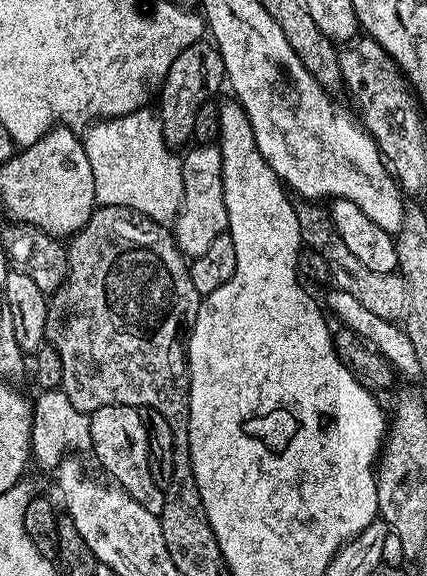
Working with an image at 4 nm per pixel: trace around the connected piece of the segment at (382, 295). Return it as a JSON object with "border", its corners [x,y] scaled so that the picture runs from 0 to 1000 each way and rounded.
{"border":[[[703,352],[693,359],[691,370],[710,424],[742,441],[752,441],[761,448],[761,455],[770,455],[775,486],[792,505],[827,510],[827,517],[836,517],[836,524],[845,524],[845,531],[855,531],[855,538],[883,545],[883,552],[934,559],[951,550],[958,503],[953,491],[944,488],[944,481],[934,477],[932,470],[916,472],[904,479],[902,476],[874,476],[874,469],[845,462],[845,455],[836,455],[836,446],[813,432],[808,420],[799,420],[799,413],[785,405],[775,370],[754,352]]]}

